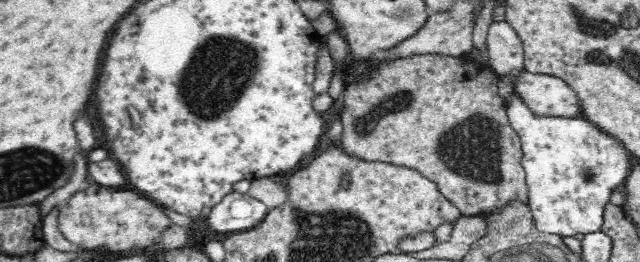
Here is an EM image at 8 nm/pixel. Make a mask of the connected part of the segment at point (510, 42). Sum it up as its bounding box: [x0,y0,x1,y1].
[487,20,524,77]

